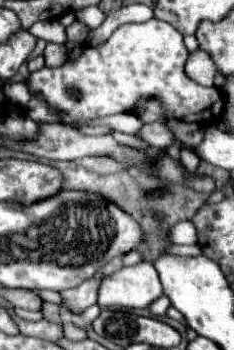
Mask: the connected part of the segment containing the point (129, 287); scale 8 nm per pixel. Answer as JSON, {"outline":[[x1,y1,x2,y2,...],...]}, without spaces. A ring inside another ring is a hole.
{"outline":[[138,262,132,268,104,278,98,294,100,308,148,308,164,294,152,262]]}

